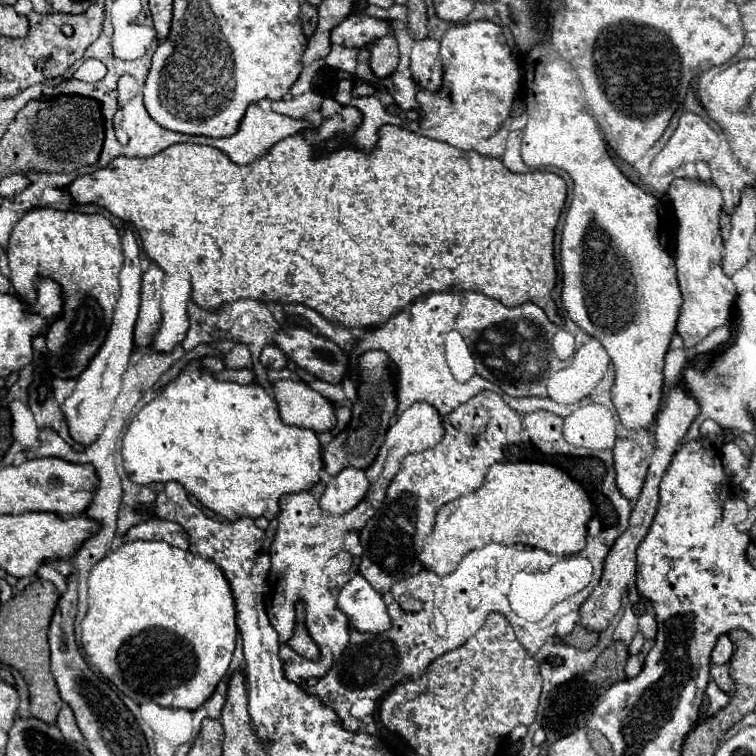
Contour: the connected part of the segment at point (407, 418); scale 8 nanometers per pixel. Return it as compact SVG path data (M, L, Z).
M420 401L420 403L414 403L410 409L406 409L406 411L396 419L396 423L388 429L386 439L384 439L384 445L380 447L380 451L378 451L376 459L372 461L372 465L366 469L366 475L368 475L368 481L370 481L370 491L368 491L368 495L366 495L352 511L348 511L346 515L342 515L342 517L330 517L330 523L332 523L334 527L338 527L340 531L348 531L348 529L360 531L360 529L366 525L366 521L376 513L376 509L382 505L382 501L384 501L384 497L386 497L386 491L388 491L392 479L396 477L396 473L398 473L398 469L400 469L404 457L406 457L408 453L420 453L420 451L424 451L424 449L434 447L434 445L442 439L442 435L444 435L442 417L438 415L438 411L436 411L432 405Z

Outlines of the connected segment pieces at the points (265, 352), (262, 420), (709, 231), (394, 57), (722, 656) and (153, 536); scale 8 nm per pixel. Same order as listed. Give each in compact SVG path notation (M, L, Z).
M266 345L262 349L260 361L266 369L284 369L286 367L286 355L276 345Z
M194 359L178 373L176 379L162 387L156 399L140 405L144 395L126 391L124 375L126 371L122 373L122 389L114 401L108 423L114 421L122 425L122 433L116 441L114 465L116 473L122 469L132 483L150 489L150 483L178 481L204 507L226 517L228 521L236 521L240 517L274 519L278 515L278 499L282 495L312 489L318 483L322 457L316 433L284 425L276 401L258 383L240 385L232 381L218 381L198 359Z
M684 177L674 179L666 195L670 197L678 219L676 271L678 271L678 287L684 299L676 331L684 339L684 347L690 349L698 345L710 331L730 323L730 307L736 297L736 287L720 265L722 259L720 213L724 201L720 189L714 183Z
M392 33L376 39L370 49L370 67L376 77L384 79L398 67L398 43Z
M722 635L722 637L718 639L714 651L712 651L712 663L716 663L716 665L724 665L724 663L728 663L730 657L732 657L732 651L734 651L732 641L728 639L728 635Z
M148 519L142 521L134 527L130 527L130 531L122 537L124 543L136 541L136 539L144 539L144 541L166 541L172 547L180 547L180 549L188 549L188 537L182 531L180 525L172 523L172 521L162 521L162 519Z

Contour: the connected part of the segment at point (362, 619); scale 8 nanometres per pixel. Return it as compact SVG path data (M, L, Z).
M354 575L338 595L338 607L348 615L350 625L364 633L384 633L392 627L392 619L382 595L362 577Z

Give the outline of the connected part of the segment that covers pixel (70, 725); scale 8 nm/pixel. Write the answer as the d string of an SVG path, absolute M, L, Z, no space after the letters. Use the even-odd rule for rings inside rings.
M62 705L60 713L58 713L58 721L56 721L58 729L62 731L64 739L72 739L72 741L78 741L82 743L82 733L74 721L74 715L72 715L72 709L68 705Z

